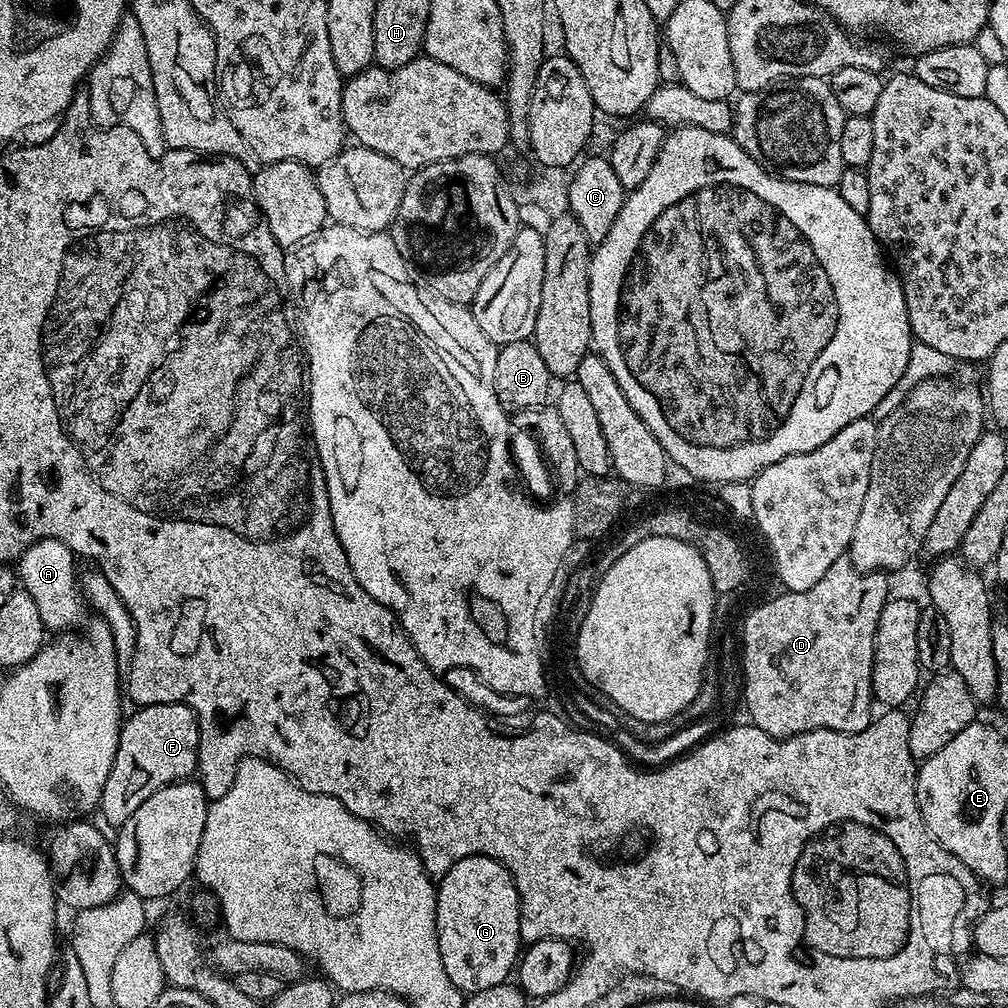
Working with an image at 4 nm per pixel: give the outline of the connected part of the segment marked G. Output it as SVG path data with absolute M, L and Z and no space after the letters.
M467 856L458 862L454 862L448 867L448 872L445 876L439 877L436 890L436 937L438 938L438 950L442 954L442 966L446 970L446 978L450 978L450 982L454 982L454 986L458 986L460 992L471 994L478 990L490 990L490 986L498 986L505 983L513 975L514 969L517 967L518 957L522 952L522 941L520 938L521 911L520 895L514 886L512 875L496 860L491 860L485 856Z

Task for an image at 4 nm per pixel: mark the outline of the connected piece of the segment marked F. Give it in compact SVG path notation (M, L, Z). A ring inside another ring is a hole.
M146 704L135 711L121 723L114 766L110 766L110 778L106 778L98 805L99 815L104 815L105 822L113 826L124 824L150 794L189 779L198 762L200 727L196 715L186 705Z

